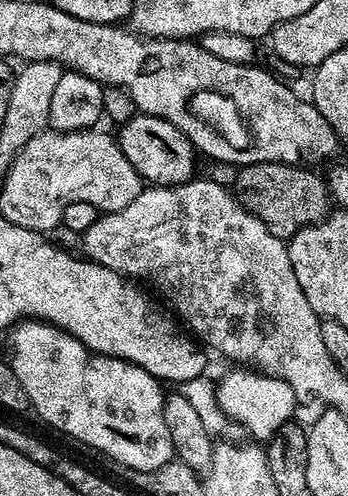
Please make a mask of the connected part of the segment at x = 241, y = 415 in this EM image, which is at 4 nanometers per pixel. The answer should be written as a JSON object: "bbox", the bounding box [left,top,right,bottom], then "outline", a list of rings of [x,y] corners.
{"bbox":[217,368,294,440],"outline":[[[234,368],[221,379],[217,379],[218,408],[232,421],[239,422],[254,440],[269,440],[285,422],[291,421],[294,415],[294,390],[284,380],[264,374],[254,368]]]}

